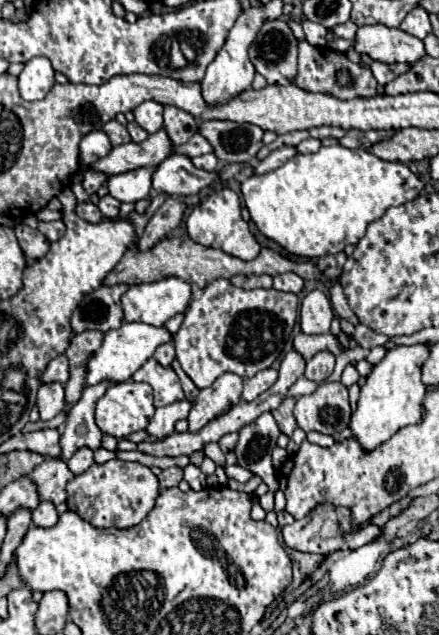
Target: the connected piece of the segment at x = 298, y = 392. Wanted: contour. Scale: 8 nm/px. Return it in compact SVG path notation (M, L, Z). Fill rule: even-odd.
M302 376L302 378L298 378L298 380L290 386L290 390L288 390L286 396L298 398L298 396L304 396L304 394L312 394L320 384L322 384L322 382L314 382L314 380L308 380L306 376Z

